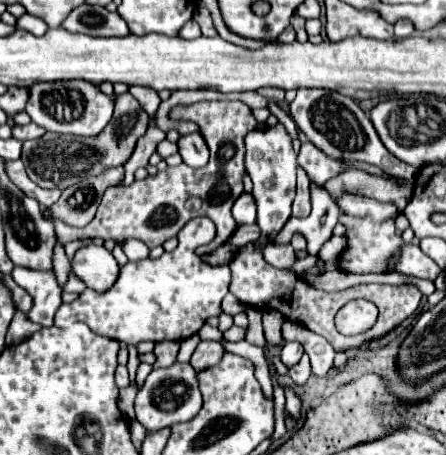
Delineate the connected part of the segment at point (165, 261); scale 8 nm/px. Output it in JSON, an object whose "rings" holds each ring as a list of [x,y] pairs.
{"rings":[[[197,217],[188,222],[186,229],[180,231],[180,243],[174,251],[164,253],[158,259],[144,259],[144,261],[128,261],[118,281],[114,283],[114,289],[106,293],[94,293],[92,289],[86,289],[80,293],[78,299],[72,303],[62,303],[56,311],[56,327],[68,327],[76,321],[86,323],[94,333],[122,341],[126,345],[138,345],[140,341],[184,341],[186,337],[200,331],[200,327],[206,323],[208,317],[220,315],[220,303],[224,295],[228,293],[230,285],[230,267],[228,265],[206,265],[200,255],[194,253],[196,247],[208,244],[216,234],[214,223],[208,217]]]}

